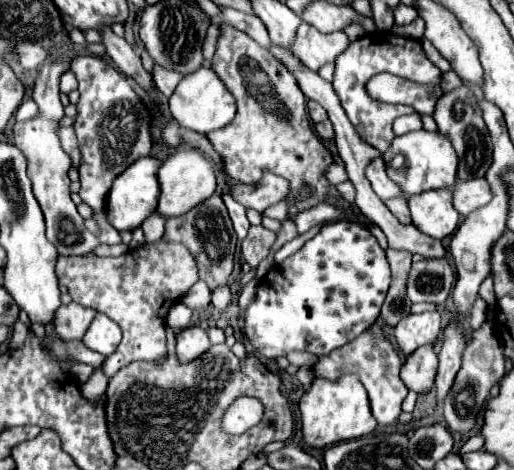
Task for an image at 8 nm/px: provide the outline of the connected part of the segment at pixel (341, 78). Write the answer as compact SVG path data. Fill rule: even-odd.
M373 32L369 36L363 36L337 56L335 60L335 80L333 88L341 100L341 106L345 108L351 124L355 126L357 134L371 146L375 146L379 152L385 152L393 140L391 124L397 116L415 112L411 106L403 104L385 104L369 98L365 84L367 80L377 72L391 72L395 76L413 80L413 82L425 82L425 84L439 84L441 82L441 70L437 72L437 66L425 56L421 42L405 36L397 36L393 32Z

